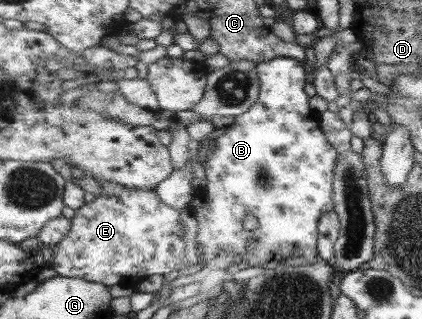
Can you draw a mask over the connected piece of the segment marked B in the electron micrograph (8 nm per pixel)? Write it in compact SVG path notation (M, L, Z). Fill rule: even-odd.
M276 57L259 63L259 101L247 113L234 118L225 133L214 139L214 149L204 164L207 184L205 188L197 188L195 201L190 206L198 222L196 241L203 249L202 267L223 251L244 256L247 260L238 260L239 266L251 267L269 267L289 257L301 257L306 264L320 256L319 221L335 210L333 194L340 153L329 143L321 127L321 115L315 115L309 105L311 95L305 93L305 88L311 86L312 73L307 66L307 61L292 57ZM247 215L255 217L260 224L253 231L245 231L243 227Z

